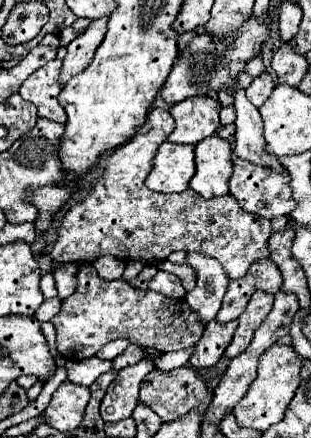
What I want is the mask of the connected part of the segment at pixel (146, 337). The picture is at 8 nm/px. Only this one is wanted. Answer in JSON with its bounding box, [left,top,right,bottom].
[51,264,205,360]

